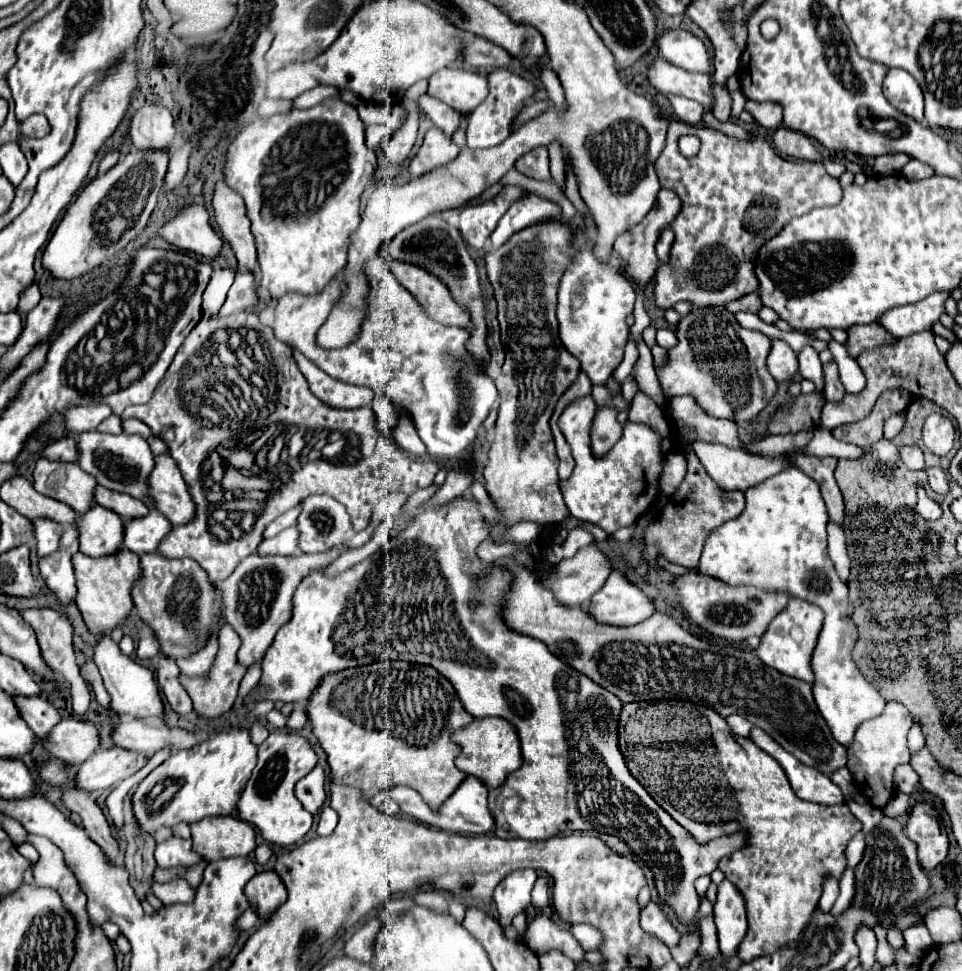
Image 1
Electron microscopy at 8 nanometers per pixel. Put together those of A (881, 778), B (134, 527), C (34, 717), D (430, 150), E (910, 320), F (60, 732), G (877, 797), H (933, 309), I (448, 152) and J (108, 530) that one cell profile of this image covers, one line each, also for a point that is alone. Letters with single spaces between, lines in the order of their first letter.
A G
B
C
D I
E H
F
J

